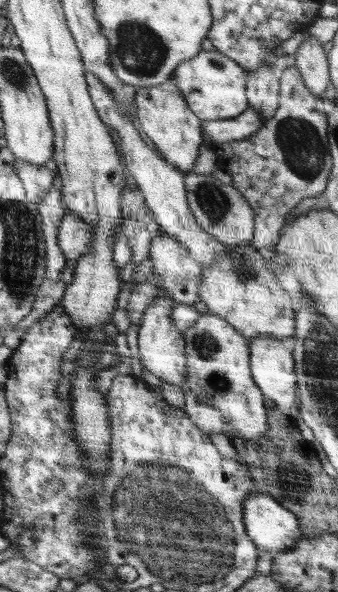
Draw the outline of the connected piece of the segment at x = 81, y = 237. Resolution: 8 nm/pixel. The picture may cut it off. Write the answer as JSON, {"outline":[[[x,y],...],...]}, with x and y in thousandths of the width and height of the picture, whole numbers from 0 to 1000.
{"outline":[[[195,361],[169,392],[169,414],[198,436],[198,449],[213,449],[260,426],[272,412],[272,383],[254,380],[225,361]]]}

